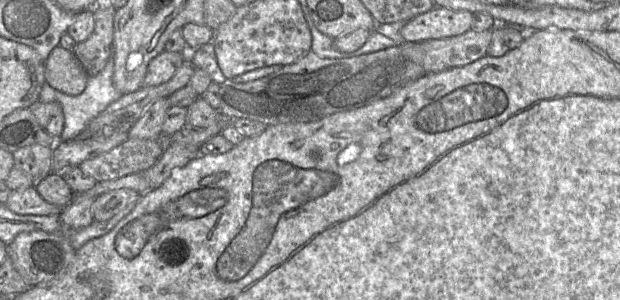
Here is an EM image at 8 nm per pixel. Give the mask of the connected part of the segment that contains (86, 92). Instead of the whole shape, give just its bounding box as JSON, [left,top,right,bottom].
[38,43,122,142]

